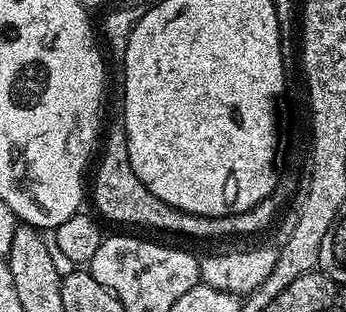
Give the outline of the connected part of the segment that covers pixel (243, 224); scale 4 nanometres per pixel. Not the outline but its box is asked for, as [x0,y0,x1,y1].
[90,125,280,238]

